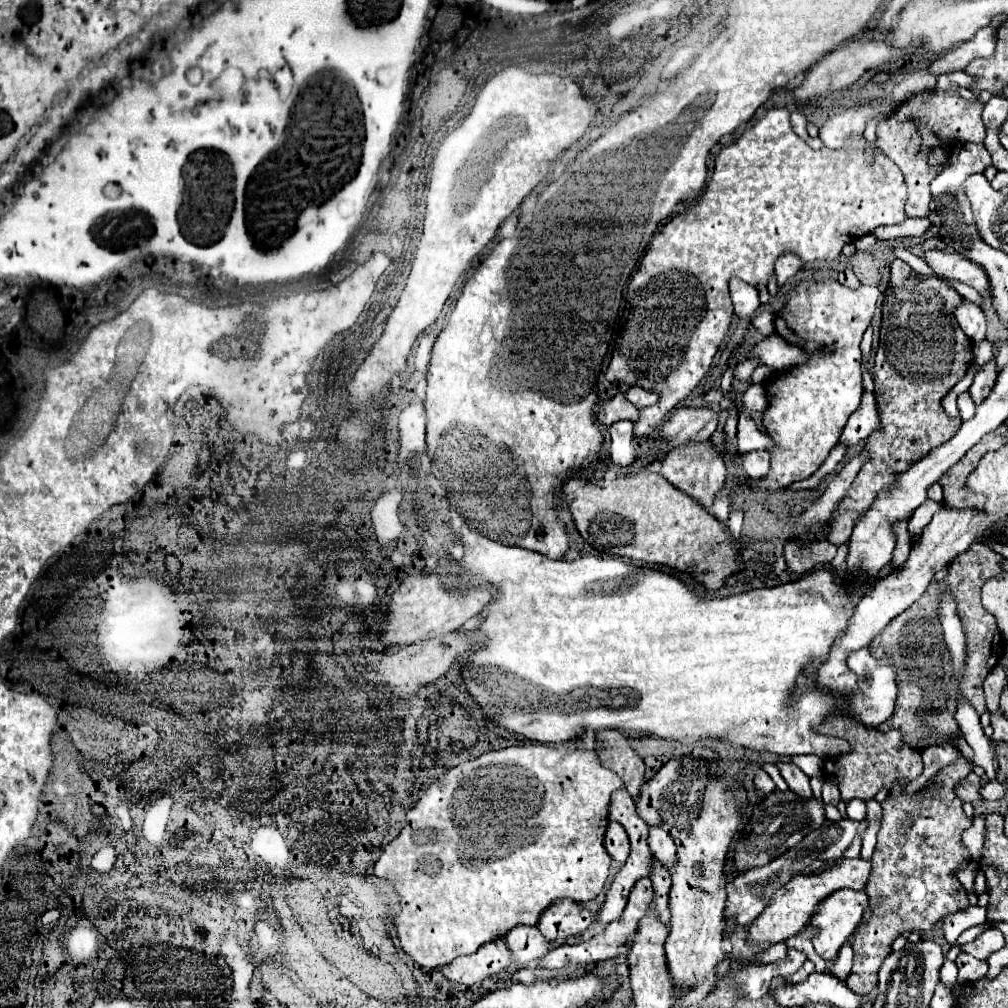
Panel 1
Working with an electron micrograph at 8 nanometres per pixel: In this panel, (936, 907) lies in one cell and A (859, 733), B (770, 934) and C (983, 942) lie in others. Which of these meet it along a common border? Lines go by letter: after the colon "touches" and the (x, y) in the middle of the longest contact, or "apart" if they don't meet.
A: touches (895, 784)
B: touches (869, 874)
C: apart

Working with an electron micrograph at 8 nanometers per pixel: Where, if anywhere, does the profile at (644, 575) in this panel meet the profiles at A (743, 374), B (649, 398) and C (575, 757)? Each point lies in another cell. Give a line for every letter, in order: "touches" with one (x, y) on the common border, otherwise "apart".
A: apart
B: apart
C: touches (554, 743)

